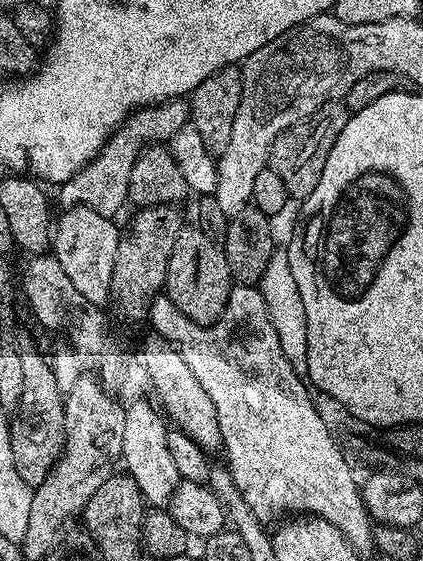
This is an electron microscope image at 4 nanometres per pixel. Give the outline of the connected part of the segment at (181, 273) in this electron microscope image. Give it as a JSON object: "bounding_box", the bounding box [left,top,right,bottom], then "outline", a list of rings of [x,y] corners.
{"bounding_box":[165,225,231,326],"outline":[[[183,225],[168,260],[165,297],[170,298],[172,304],[176,304],[176,308],[180,308],[180,312],[184,312],[184,316],[188,316],[188,320],[192,320],[197,326],[212,326],[215,322],[223,321],[231,285],[230,265],[225,249],[204,236],[197,225]]]}

